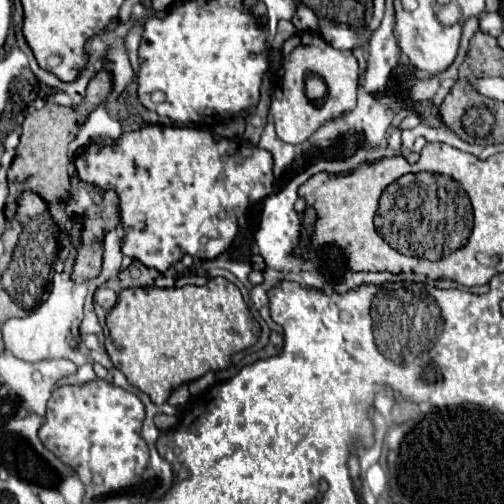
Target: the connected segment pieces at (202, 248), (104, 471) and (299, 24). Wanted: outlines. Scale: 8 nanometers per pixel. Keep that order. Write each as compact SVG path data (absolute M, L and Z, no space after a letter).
M145 126L133 132L125 132L113 146L89 146L83 154L77 156L75 160L75 170L77 176L83 182L89 182L101 190L115 190L119 200L121 200L121 226L125 228L125 240L123 240L123 252L125 256L131 256L139 262L143 262L147 268L155 268L157 272L165 272L169 266L177 264L185 254L199 258L199 260L213 260L219 254L223 254L235 240L235 236L239 234L239 230L245 226L245 212L249 210L251 204L267 198L273 192L273 156L271 152L259 148L259 146L249 146L245 144L245 150L235 142L235 140L215 140L213 134L209 130L201 130L201 128L177 128L177 126Z
M95 380L57 388L47 404L47 418L39 436L45 448L79 474L87 490L85 500L95 500L141 480L149 462L149 448L141 438L143 418L143 402L133 392Z
M303 4L297 6L297 12L295 12L295 18L293 18L293 24L299 32L315 32L319 28L319 20L317 16Z

